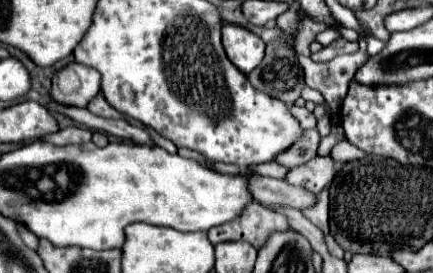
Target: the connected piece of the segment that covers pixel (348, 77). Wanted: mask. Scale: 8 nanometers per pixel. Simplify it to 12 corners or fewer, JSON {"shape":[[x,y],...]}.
{"shape":[[368,53],[334,57],[328,63],[298,59],[306,85],[320,91],[338,113],[354,73]]}

